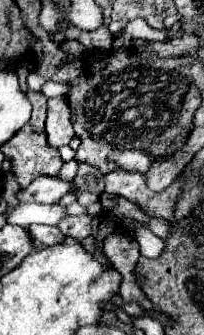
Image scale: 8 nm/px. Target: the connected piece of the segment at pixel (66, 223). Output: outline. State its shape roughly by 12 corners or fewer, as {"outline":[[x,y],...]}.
{"outline":[[89,215],[67,217],[57,227],[79,241],[91,235]]}

